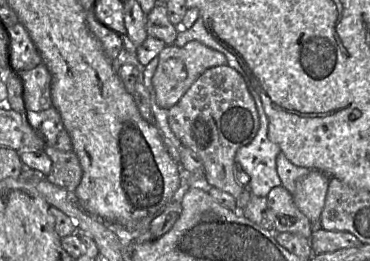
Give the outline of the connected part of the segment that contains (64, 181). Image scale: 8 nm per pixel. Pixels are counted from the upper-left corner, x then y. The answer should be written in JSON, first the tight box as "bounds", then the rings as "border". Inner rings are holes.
{"bounds":[43,146,81,192],"border":[[[46,146],[43,151],[52,161],[51,171],[47,175],[48,180],[54,185],[73,192],[80,183],[81,173],[81,165],[77,166],[73,154],[49,146]]]}

